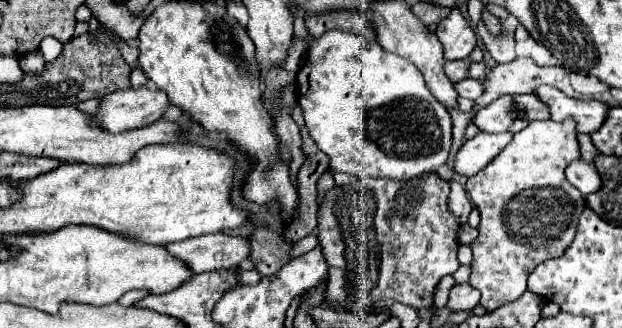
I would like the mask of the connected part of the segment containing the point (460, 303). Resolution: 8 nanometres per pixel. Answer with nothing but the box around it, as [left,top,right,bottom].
[450,283,480,311]

